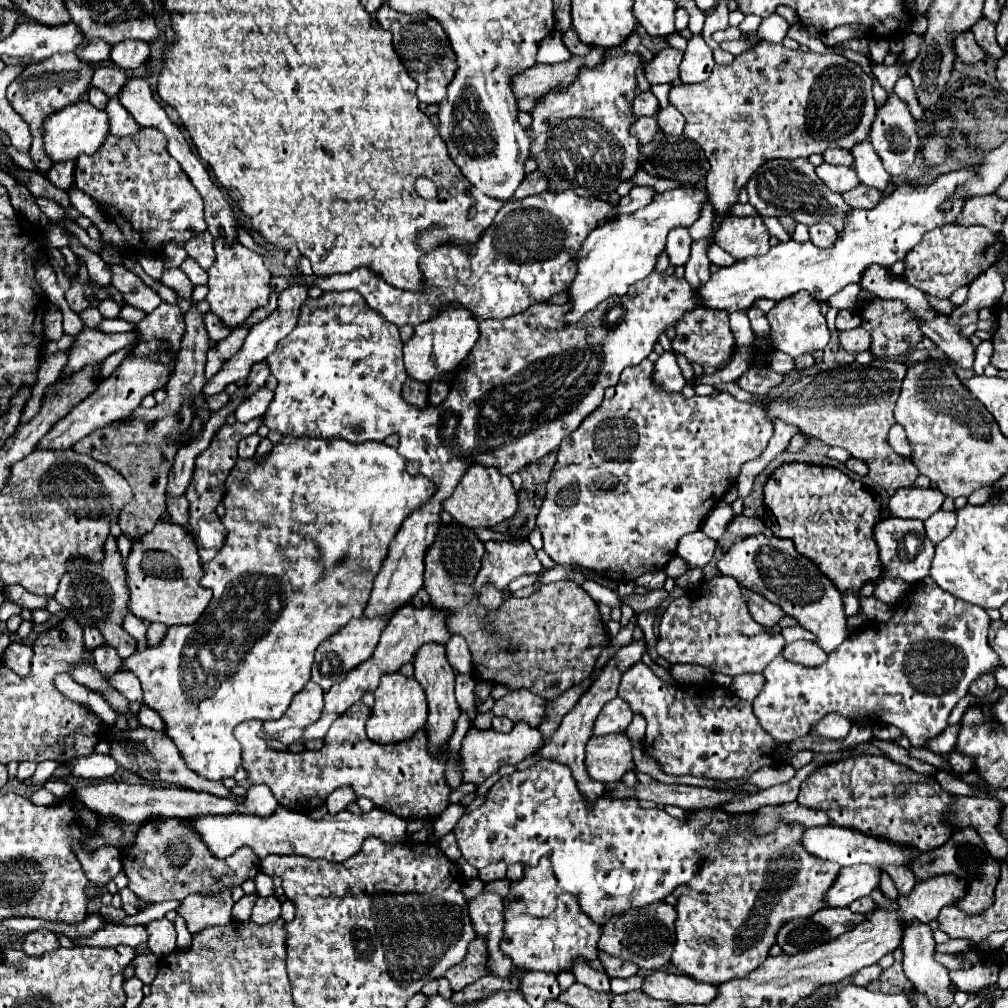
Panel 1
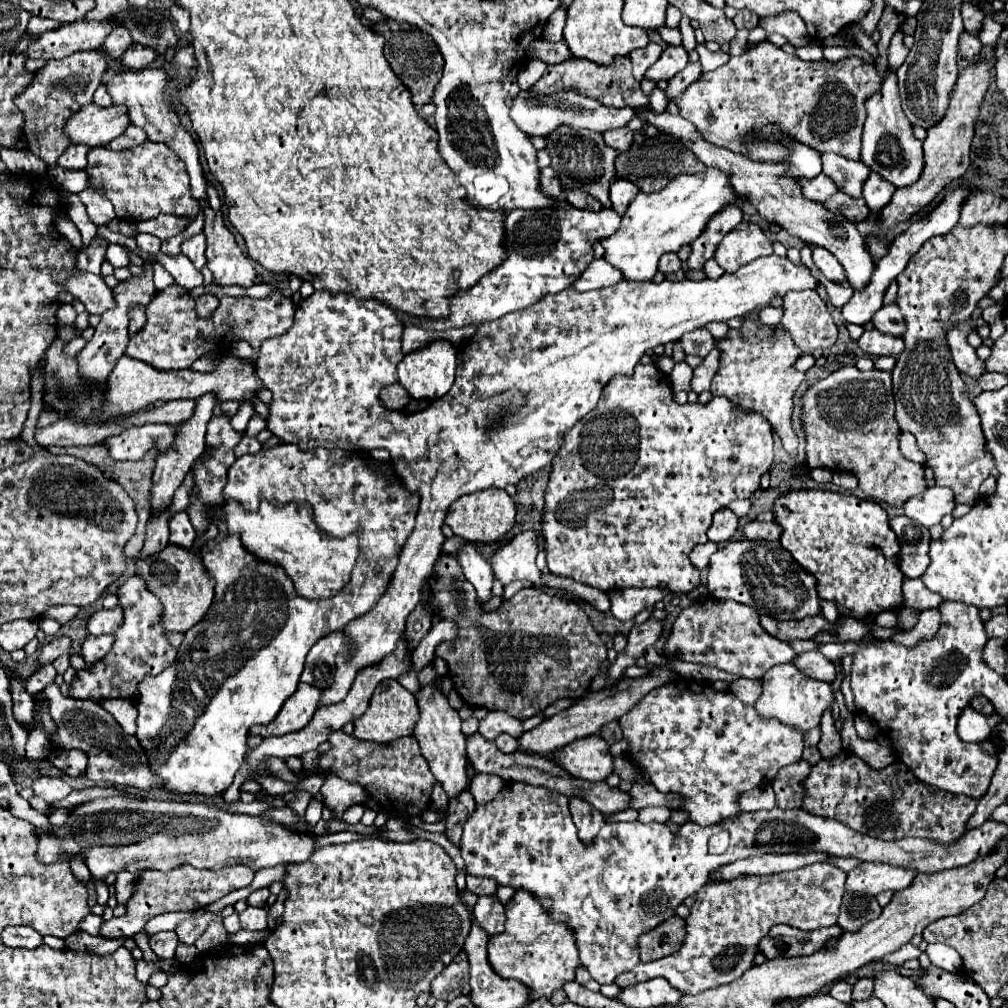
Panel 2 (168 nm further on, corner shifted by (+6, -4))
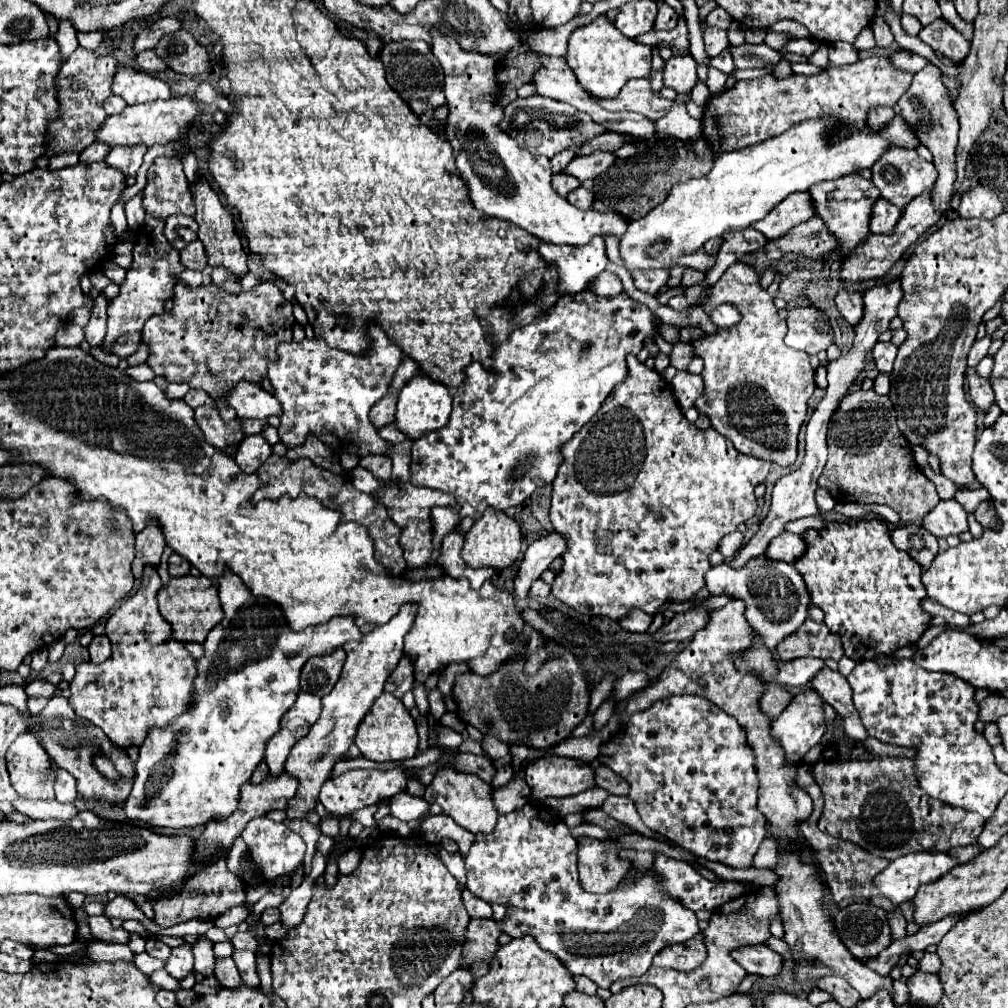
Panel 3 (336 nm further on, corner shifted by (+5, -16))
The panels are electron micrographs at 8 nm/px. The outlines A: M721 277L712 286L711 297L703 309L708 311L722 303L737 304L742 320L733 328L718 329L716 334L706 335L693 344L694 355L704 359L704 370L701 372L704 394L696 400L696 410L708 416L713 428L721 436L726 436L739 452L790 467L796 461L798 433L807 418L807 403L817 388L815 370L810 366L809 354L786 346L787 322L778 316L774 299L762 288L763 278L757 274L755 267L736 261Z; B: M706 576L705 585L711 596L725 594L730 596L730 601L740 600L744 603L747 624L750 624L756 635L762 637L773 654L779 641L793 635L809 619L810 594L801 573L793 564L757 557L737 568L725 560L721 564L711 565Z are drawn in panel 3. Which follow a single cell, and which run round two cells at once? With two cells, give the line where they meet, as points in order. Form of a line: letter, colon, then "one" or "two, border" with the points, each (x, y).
A: one
B: one

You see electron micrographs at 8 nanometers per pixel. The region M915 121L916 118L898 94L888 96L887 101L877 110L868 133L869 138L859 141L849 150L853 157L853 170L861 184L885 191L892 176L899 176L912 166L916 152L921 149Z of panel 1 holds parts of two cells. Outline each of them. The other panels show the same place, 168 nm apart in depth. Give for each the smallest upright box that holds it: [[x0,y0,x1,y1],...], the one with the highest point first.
[[868,93,921,176],[849,139,892,191]]

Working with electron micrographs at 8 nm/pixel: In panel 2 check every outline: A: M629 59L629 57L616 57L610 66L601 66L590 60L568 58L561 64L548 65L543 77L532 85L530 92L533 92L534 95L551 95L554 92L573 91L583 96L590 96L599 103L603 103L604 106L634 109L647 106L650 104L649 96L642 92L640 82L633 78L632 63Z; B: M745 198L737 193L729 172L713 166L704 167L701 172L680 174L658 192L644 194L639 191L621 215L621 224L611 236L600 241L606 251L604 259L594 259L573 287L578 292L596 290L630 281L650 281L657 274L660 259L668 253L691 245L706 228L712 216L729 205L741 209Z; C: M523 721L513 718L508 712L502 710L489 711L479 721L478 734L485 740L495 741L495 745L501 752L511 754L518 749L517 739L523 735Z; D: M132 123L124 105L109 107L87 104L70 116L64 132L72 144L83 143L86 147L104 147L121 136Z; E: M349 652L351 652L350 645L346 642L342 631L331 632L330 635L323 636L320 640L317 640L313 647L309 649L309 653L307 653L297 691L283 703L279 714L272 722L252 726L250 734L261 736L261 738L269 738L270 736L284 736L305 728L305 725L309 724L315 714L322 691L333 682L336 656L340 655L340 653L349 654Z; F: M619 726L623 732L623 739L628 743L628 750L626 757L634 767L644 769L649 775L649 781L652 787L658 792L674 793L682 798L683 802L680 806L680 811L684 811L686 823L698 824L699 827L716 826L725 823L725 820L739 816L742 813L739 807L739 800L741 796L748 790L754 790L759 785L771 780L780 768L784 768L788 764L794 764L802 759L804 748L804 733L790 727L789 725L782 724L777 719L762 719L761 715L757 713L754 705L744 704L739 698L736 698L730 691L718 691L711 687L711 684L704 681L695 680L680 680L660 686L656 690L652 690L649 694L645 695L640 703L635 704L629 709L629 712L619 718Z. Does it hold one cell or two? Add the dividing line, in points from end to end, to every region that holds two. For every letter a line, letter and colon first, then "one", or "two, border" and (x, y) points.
A: one
B: two, border (603, 259), (614, 265), (628, 280)
C: two, border (516, 739), (509, 733), (504, 732), (493, 740)
D: one
E: two, border (300, 681), (310, 683), (321, 691)
F: one

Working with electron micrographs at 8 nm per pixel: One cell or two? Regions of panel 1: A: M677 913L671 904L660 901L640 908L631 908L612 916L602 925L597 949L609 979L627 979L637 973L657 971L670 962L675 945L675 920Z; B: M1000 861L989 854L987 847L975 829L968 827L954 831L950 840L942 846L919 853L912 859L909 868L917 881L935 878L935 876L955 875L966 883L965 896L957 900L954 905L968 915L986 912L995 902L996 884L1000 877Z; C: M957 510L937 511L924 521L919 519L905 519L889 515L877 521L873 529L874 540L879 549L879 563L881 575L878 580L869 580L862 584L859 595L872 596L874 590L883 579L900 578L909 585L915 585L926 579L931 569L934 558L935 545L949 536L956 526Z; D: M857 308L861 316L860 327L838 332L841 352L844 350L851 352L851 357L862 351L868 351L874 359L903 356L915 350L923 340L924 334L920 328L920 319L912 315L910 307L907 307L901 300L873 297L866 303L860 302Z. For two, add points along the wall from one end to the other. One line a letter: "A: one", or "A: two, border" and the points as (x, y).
A: two, border (599, 952), (605, 951), (614, 957), (629, 960), (641, 972)
B: one
C: two, border (923, 521), (925, 535), (934, 545)
D: two, border (860, 327), (870, 335), (868, 351)

